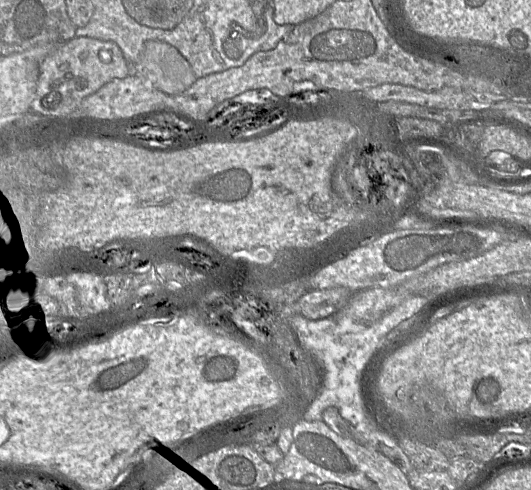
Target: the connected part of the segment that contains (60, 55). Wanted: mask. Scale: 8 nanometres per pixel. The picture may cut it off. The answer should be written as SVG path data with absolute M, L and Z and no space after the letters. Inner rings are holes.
M74 37L47 55L39 65L35 98L29 111L43 116L67 116L87 96L113 79L125 78L132 72L119 46L113 41L91 37Z

